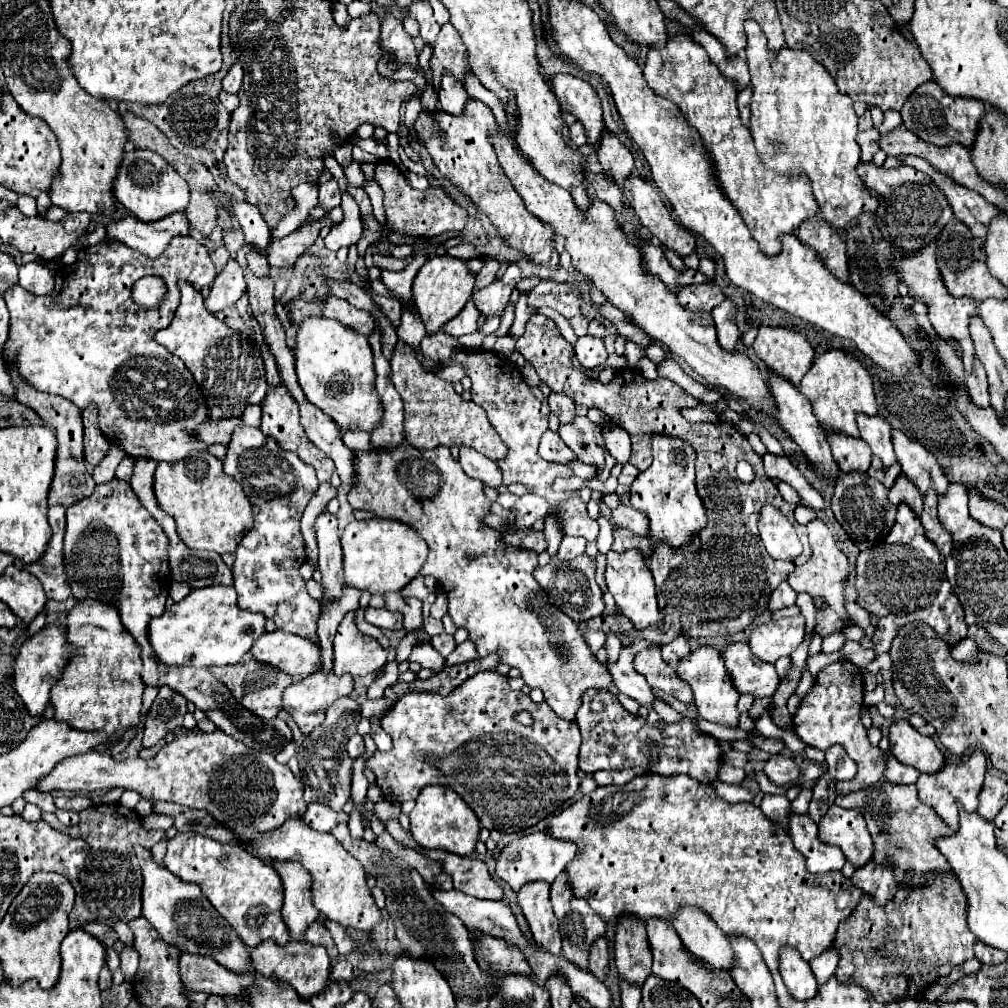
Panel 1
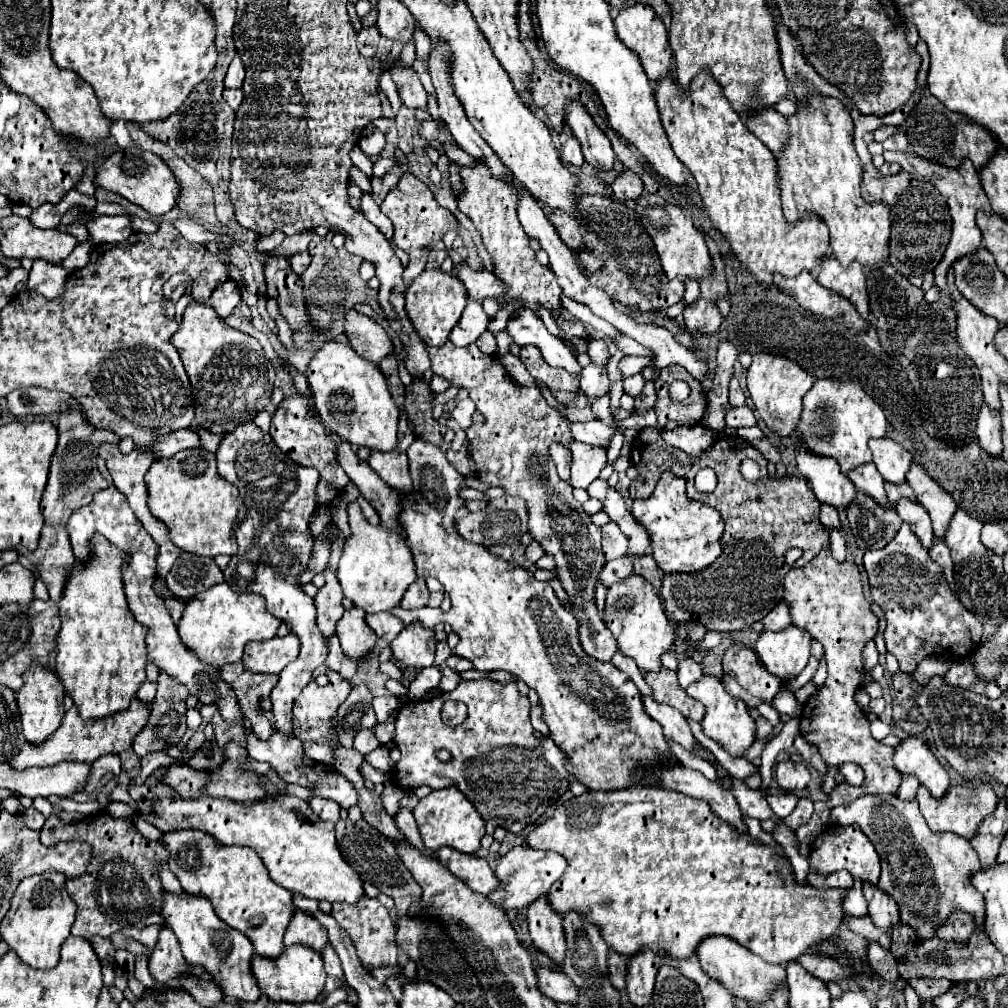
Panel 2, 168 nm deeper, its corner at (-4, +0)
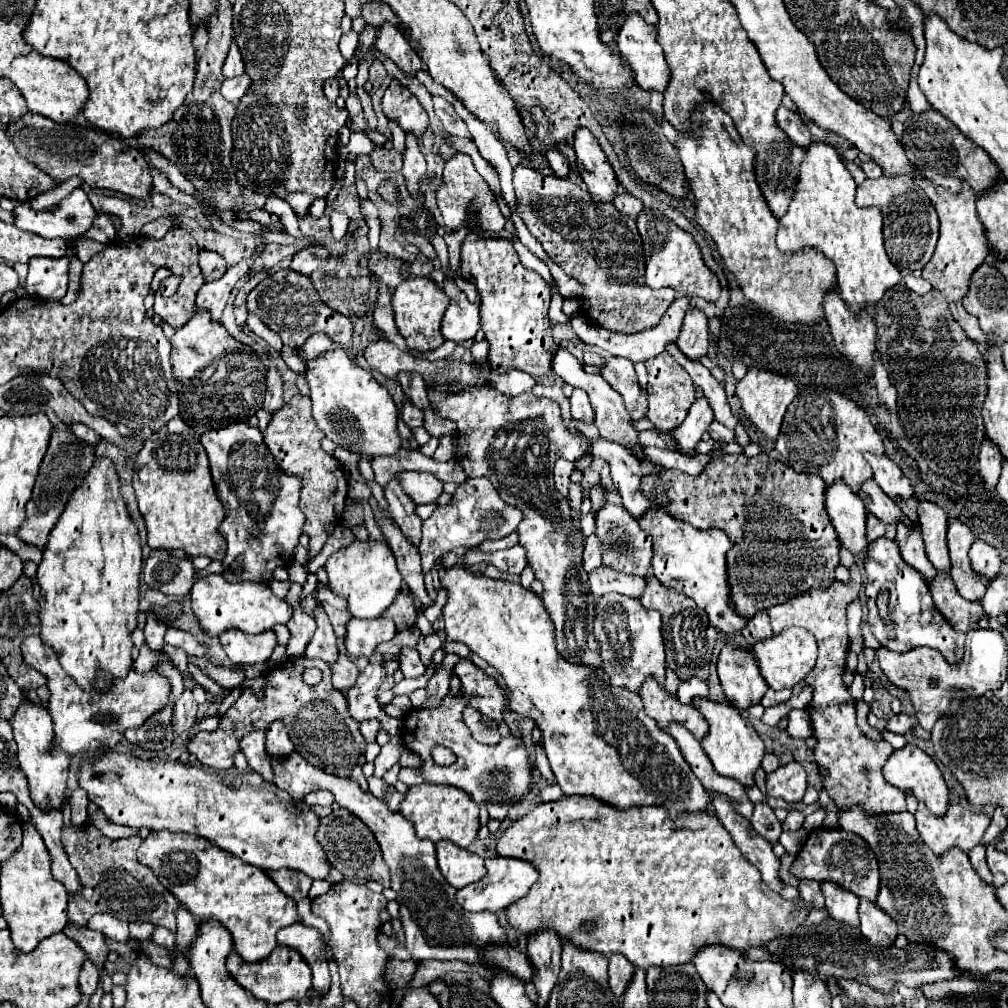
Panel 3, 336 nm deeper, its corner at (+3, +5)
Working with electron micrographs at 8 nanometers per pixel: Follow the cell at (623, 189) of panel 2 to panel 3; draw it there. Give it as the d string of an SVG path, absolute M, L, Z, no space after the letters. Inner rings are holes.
M623 190L621 194L617 194L615 200L613 200L613 204L615 204L617 210L621 210L623 214L629 214L633 218L637 218L637 214L643 210L643 204L637 198L633 198L633 194L627 192L627 190Z

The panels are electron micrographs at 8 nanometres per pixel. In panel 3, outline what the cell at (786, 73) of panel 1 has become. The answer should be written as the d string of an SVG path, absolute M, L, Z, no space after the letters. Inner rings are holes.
M811 142L809 146L803 148L805 158L801 162L799 168L799 178L795 184L795 192L789 204L789 210L785 216L779 218L779 232L777 232L777 246L781 252L793 252L799 250L803 246L813 246L817 250L821 250L827 258L833 260L835 268L837 268L837 284L839 284L839 292L845 298L845 302L849 304L851 310L871 310L873 304L877 304L877 300L881 300L881 296L885 294L887 288L895 286L901 282L901 272L897 270L897 266L893 266L893 262L887 258L885 246L883 246L883 216L881 210L877 208L859 208L855 206L855 180L849 174L849 170L845 168L841 156L837 154L837 150L831 144L825 142Z

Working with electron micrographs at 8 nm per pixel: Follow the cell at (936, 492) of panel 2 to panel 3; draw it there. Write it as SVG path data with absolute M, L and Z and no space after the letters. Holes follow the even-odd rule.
M917 498L917 502L919 502L919 526L923 532L927 558L937 570L949 572L949 554L945 540L947 512L935 502L929 502L925 498Z

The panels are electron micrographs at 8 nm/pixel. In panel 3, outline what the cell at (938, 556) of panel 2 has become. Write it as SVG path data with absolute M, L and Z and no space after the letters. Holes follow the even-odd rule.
M937 570L929 586L933 600L937 602L937 608L941 610L941 614L945 614L945 618L949 618L949 622L953 622L953 626L957 626L963 632L989 626L981 602L969 602L961 598L947 572Z

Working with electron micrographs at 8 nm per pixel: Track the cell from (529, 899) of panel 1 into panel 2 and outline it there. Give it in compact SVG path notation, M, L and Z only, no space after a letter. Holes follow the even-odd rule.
M546 897L536 899L536 903L528 907L528 929L532 945L540 953L544 953L556 967L562 967L566 953L562 917L552 911Z

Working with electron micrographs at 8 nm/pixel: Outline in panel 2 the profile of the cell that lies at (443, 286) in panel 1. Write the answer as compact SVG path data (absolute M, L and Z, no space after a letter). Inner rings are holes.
M426 269L406 289L408 319L416 327L416 333L420 335L420 339L432 347L442 347L448 341L448 335L452 327L458 323L464 307L466 307L464 283L456 275L444 273L440 269Z

